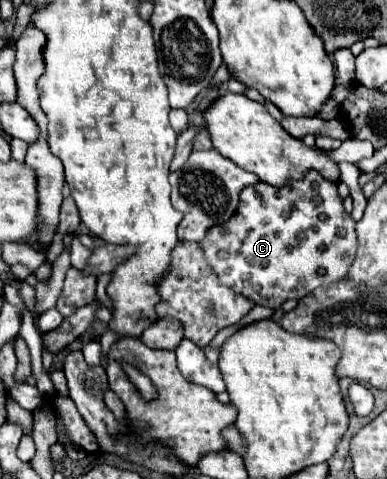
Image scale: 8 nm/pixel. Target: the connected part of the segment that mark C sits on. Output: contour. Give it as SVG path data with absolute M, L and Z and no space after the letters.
M308 171L306 179L290 181L286 187L270 187L258 181L242 191L236 213L218 227L210 227L210 233L198 243L204 257L222 285L232 287L234 293L244 295L256 305L278 309L288 299L302 299L314 289L326 289L346 277L358 249L356 221L344 211L338 185L330 179L322 179L318 171Z

